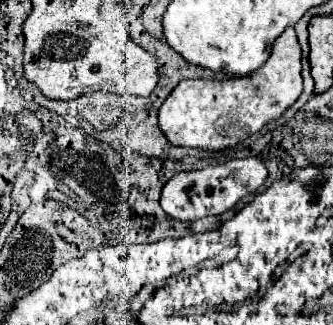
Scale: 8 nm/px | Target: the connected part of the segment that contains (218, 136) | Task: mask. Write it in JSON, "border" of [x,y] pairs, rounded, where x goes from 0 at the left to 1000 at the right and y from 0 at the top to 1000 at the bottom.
{"border":[[[862,83],[820,132],[814,175],[766,225],[700,243],[580,243],[544,249],[477,335],[477,397],[532,452],[658,465],[700,452],[772,409],[796,378],[826,372],[892,311],[910,274],[904,151],[880,83]]]}

